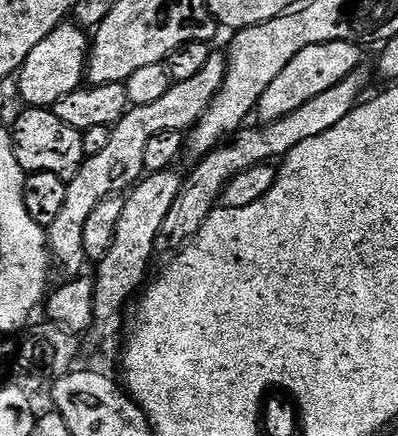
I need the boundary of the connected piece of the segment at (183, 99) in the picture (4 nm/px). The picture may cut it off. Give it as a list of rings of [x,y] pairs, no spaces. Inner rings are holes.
[[[211,54],[209,61],[205,61],[205,66],[195,76],[189,77],[189,81],[172,83],[165,97],[153,101],[153,105],[131,107],[111,128],[111,136],[105,149],[101,149],[101,153],[84,158],[81,169],[67,183],[65,205],[61,205],[61,213],[57,213],[57,218],[46,228],[47,247],[51,250],[54,266],[58,270],[60,267],[65,273],[64,276],[78,276],[84,270],[83,263],[88,262],[83,234],[85,221],[89,221],[89,213],[97,209],[102,199],[126,192],[144,178],[143,154],[145,145],[149,145],[149,137],[157,137],[157,133],[190,132],[209,109],[213,97],[217,97],[225,81],[226,72],[226,54]]]

